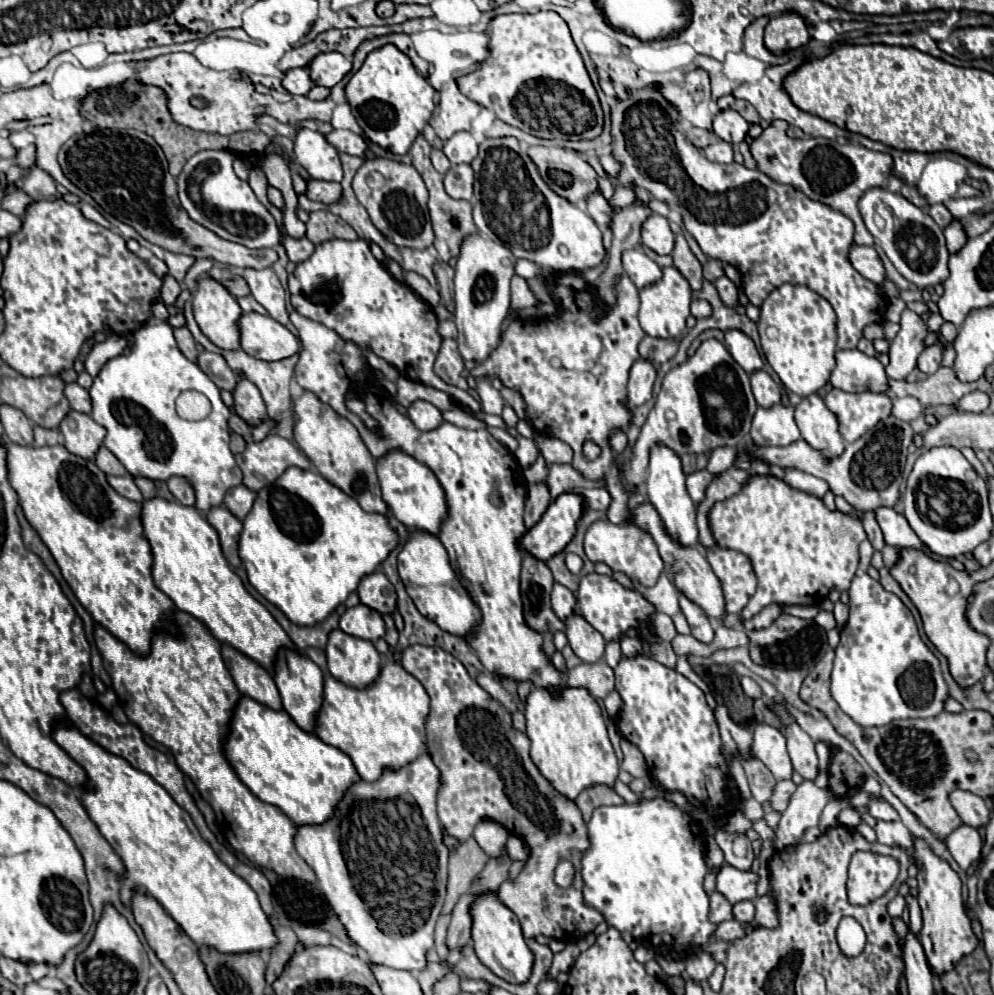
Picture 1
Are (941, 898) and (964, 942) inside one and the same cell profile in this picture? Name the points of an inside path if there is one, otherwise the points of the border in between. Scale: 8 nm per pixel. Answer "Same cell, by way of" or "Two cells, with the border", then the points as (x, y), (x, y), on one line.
Same cell, by way of (949, 945)

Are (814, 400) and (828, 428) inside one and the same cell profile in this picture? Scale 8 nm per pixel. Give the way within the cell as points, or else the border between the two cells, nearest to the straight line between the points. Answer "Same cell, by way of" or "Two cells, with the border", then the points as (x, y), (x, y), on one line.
Same cell, by way of (816, 408)

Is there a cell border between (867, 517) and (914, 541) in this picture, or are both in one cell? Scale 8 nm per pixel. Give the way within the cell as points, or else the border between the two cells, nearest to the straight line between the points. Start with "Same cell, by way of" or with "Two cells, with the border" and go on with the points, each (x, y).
Two cells, with the border (874, 511), (876, 514), (878, 524), (882, 529), (884, 540), (887, 543)

